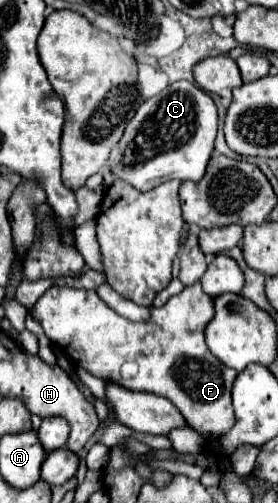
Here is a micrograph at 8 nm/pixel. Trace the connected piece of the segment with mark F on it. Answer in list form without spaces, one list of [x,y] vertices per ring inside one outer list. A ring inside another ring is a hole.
[[[199,282],[185,286],[161,308],[151,306],[151,322],[131,322],[111,310],[95,290],[83,288],[49,288],[31,308],[31,316],[75,366],[127,390],[153,392],[171,400],[187,424],[203,438],[221,438],[233,428],[231,386],[237,372],[223,366],[207,350],[203,330],[213,318],[213,298],[203,294]],[[127,360],[137,364],[137,372],[131,378],[121,374]]]

